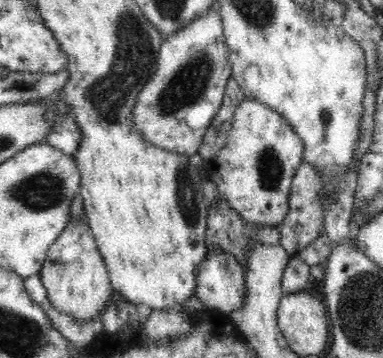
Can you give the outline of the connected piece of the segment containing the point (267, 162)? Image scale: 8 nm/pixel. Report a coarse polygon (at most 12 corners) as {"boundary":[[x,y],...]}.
{"boundary":[[236,109],[205,166],[245,222],[277,226],[303,163],[293,126]]}

